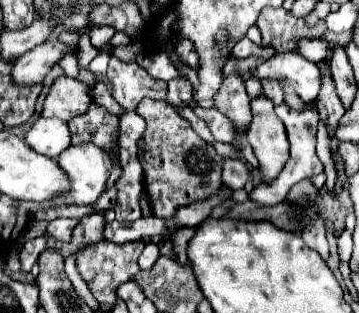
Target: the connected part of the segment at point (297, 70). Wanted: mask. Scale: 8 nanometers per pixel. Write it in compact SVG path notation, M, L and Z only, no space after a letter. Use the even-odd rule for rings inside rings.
M280 53L264 61L256 71L254 77L258 79L286 79L290 87L300 95L304 103L310 103L318 97L318 89L322 83L322 75L312 61L306 61L298 53Z

